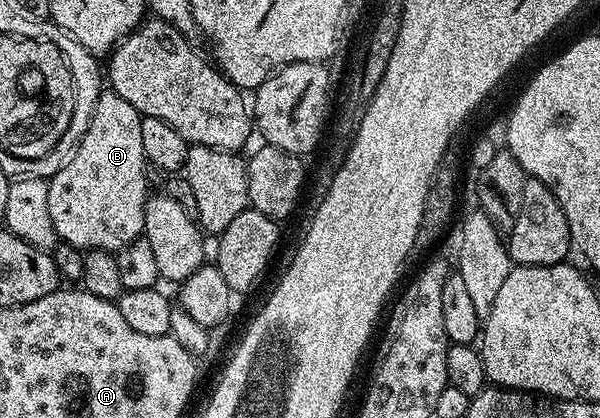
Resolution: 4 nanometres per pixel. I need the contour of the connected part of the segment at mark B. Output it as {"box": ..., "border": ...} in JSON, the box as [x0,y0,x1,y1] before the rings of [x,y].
{"box":[48,91,148,251],"border":[[[103,91],[98,97],[88,123],[88,131],[78,141],[72,159],[54,177],[49,178],[48,215],[52,215],[52,227],[63,242],[74,245],[81,251],[104,249],[117,251],[125,245],[139,240],[143,236],[144,207],[148,190],[146,190],[146,169],[148,162],[144,155],[144,138],[140,136],[142,114],[120,99],[113,91]]]}

